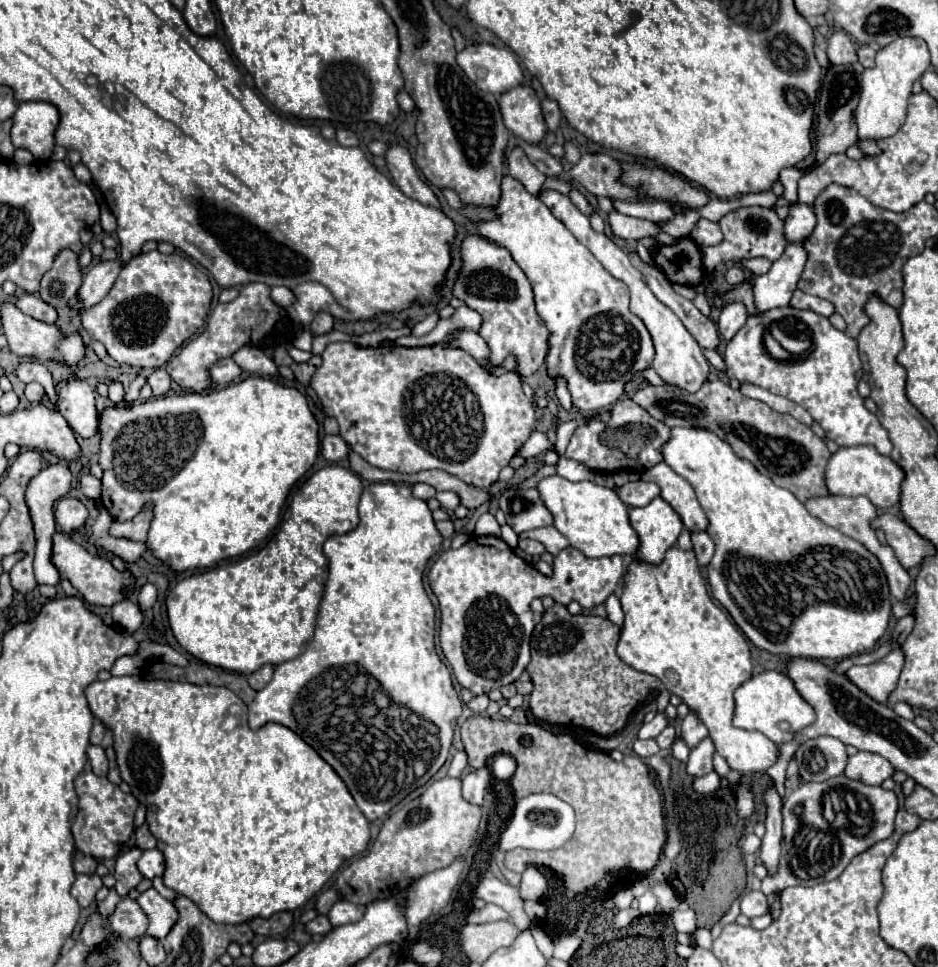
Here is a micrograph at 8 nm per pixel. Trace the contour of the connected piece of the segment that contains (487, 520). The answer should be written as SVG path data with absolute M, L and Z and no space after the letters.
M483 514L479 520L477 520L477 526L475 526L475 536L501 536L501 528L499 528L499 522L495 520L493 514Z

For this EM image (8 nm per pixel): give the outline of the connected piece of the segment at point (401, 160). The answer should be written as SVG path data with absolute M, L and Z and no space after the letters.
M389 144L387 146L385 160L387 160L387 168L391 172L393 182L409 198L419 200L421 204L429 204L429 206L441 208L441 202L435 196L433 188L425 180L421 180L421 176L417 174L417 168L413 164L413 160L409 160L409 158L411 158L411 154L409 154L407 148L403 148L399 144Z

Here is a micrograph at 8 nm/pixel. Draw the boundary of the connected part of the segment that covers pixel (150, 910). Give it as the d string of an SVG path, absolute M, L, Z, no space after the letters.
M155 888L145 890L137 898L137 904L143 908L143 912L149 918L147 934L157 940L163 940L169 934L169 930L175 926L175 922L179 920L179 912L177 912L175 904L165 900Z

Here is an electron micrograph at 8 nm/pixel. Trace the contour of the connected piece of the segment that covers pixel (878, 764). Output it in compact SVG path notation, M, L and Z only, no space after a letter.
M857 752L855 756L849 756L849 764L845 768L847 778L869 786L879 786L885 778L891 778L893 772L893 766L873 752Z

